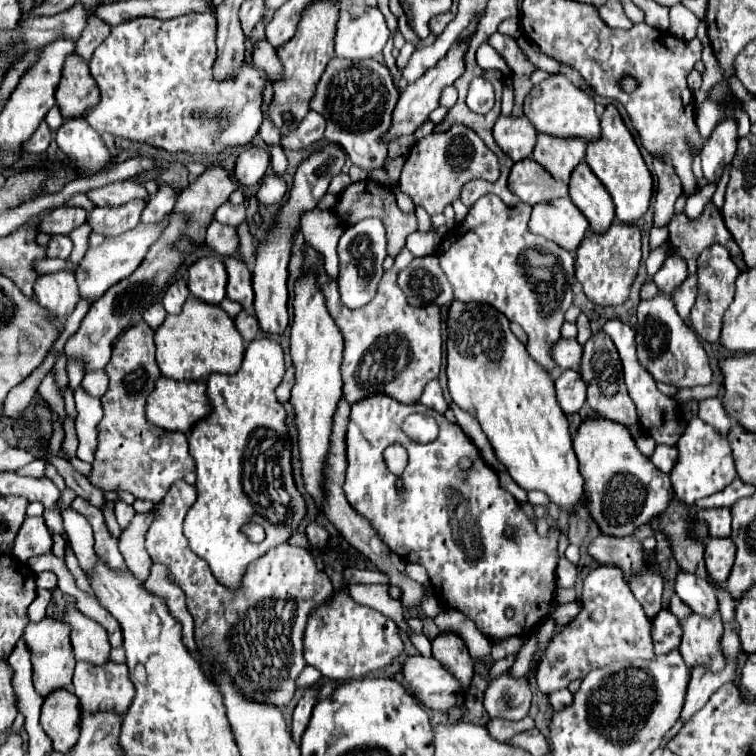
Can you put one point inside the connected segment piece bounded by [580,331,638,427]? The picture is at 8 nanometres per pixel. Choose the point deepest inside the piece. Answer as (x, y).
(601, 369)

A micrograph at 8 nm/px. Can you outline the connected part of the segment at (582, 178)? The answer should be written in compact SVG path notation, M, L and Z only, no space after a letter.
M580 163L568 181L572 203L584 213L594 233L602 233L614 221L614 203L610 203L610 193L598 183L598 177L586 163Z

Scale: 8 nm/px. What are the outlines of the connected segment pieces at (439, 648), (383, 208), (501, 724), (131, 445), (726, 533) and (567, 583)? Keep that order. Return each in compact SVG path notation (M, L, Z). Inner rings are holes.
M440 633L434 641L432 641L432 657L438 659L458 681L462 691L466 693L472 681L472 669L474 663L468 655L466 645L462 643L462 639L454 633Z
M364 179L364 181L358 181L358 183L348 185L348 187L340 193L340 199L330 207L330 211L332 211L346 227L356 225L358 221L362 221L362 219L366 219L366 217L376 217L376 219L380 219L380 221L384 223L384 227L386 227L386 239L388 239L386 251L388 251L390 257L396 257L398 251L404 247L406 237L408 237L412 231L416 231L416 217L402 213L402 211L398 209L398 205L396 205L394 195L392 195L386 187L382 187L380 183L374 183L374 181L370 181L370 179Z
M526 717L526 719L518 721L518 723L510 723L510 721L502 721L502 719L490 719L490 723L486 727L494 735L494 739L498 739L502 743L508 743L514 735L534 729L534 719Z
M136 323L126 329L112 345L112 359L104 367L110 383L108 391L100 397L104 417L98 423L98 449L92 463L90 483L114 491L126 489L138 499L158 503L170 489L170 485L194 471L194 459L188 453L186 435L180 431L164 431L154 427L144 417L146 395L154 389L154 381L160 377L154 359L154 331L146 323ZM158 449L158 457L154 453Z
M716 507L716 509L700 509L698 519L706 521L710 525L710 535L712 537L730 537L730 523L732 523L732 513L728 507Z
M560 559L556 569L556 583L562 589L572 589L576 585L576 567L568 559Z

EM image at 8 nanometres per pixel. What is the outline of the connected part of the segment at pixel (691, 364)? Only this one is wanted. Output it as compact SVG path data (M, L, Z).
M664 293L656 295L654 299L642 301L638 305L636 347L638 347L638 361L656 381L674 385L678 389L712 383L712 369L704 347L700 345L696 333L674 311L674 303Z

